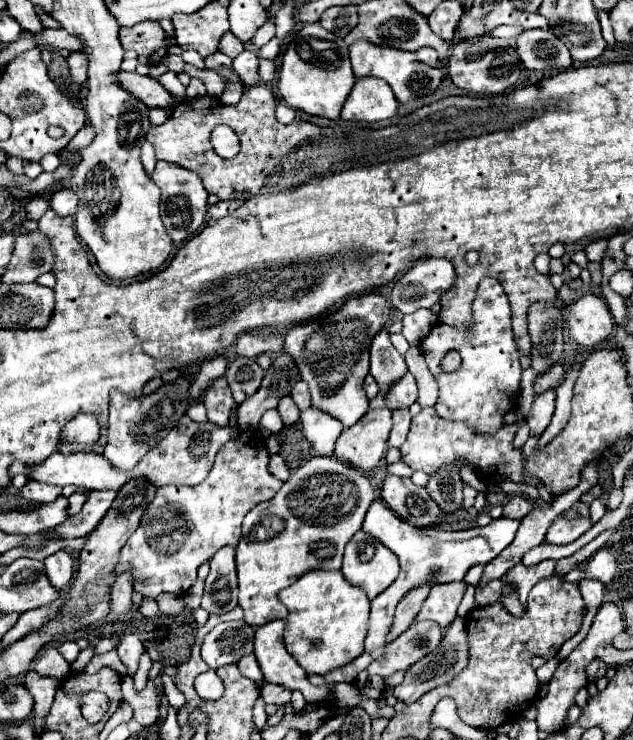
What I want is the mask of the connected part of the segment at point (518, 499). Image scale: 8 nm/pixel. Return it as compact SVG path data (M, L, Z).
M512 495L508 499L508 503L504 505L504 517L510 517L510 519L522 519L524 515L528 515L532 509L534 509L534 501L530 501L528 497L524 495Z

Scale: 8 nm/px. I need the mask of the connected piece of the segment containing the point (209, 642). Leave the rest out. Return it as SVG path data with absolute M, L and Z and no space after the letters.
M226 621L216 625L202 643L202 659L210 669L220 669L230 663L238 663L244 655L252 653L254 627L246 621Z

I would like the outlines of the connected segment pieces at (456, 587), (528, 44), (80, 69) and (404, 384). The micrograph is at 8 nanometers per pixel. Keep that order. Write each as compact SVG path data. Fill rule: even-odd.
M464 581L432 587L430 595L424 601L424 605L422 605L416 619L420 619L420 621L432 619L442 629L446 629L456 617L456 609L458 609L458 605L462 601L462 595L464 595L466 587L468 587L468 583L464 583Z
M528 29L518 35L518 57L526 69L568 69L572 57L568 47L548 29Z
M82 51L70 53L68 55L68 63L70 63L70 75L78 85L86 85L86 55Z
M406 373L400 381L396 381L392 385L392 389L388 391L386 397L386 405L388 409L398 409L398 407L410 407L412 403L416 403L418 399L418 387L416 381L410 373Z

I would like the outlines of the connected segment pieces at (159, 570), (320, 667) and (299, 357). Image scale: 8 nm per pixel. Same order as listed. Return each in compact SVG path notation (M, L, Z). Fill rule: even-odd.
M256 429L242 431L238 437L234 437L234 441L228 441L226 445L222 445L222 449L216 455L212 471L208 473L208 477L202 483L198 483L194 487L188 487L188 485L158 487L156 497L146 507L146 511L140 519L140 527L130 537L130 541L124 545L116 571L118 573L134 571L134 591L140 591L144 597L156 599L160 593L174 593L174 595L186 593L194 585L198 567L202 563L210 561L218 549L222 549L226 545L232 545L232 547L238 545L244 515L254 505L270 501L282 487L282 481L276 479L274 475L270 475L268 459L270 459L270 455L264 445L262 433Z
M310 571L294 585L282 589L278 599L288 607L284 643L306 673L326 675L354 661L364 651L370 601L362 589L350 585L340 571Z
M362 293L350 297L338 311L330 313L330 319L322 317L308 323L298 323L286 333L284 351L294 357L302 379L310 385L312 407L330 413L332 417L342 421L344 427L354 425L368 411L370 401L364 391L364 377L368 375L368 367L370 367L370 341L374 339L374 333L378 333L378 329L384 329L388 325L390 313L392 313L392 305L388 303L386 297L376 293Z

